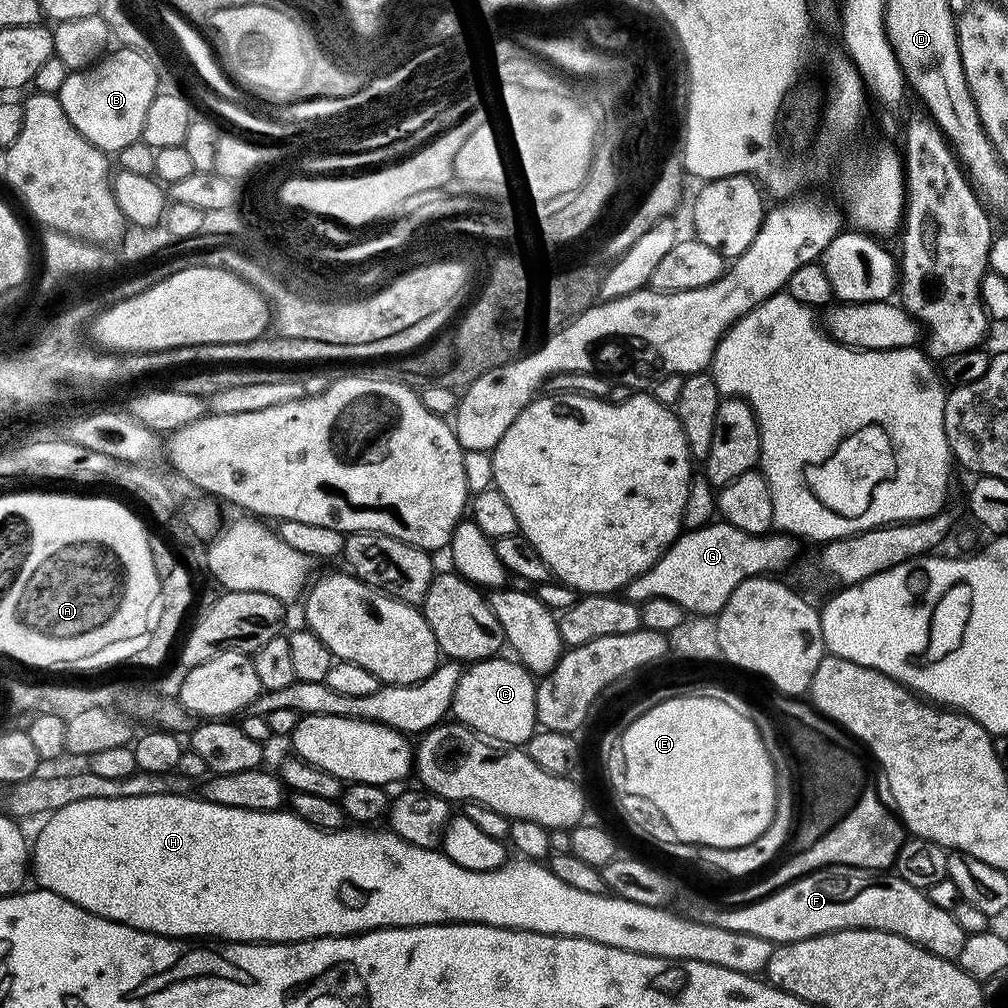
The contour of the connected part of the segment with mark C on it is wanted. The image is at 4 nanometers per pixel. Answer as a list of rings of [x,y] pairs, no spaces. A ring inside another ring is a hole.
[[[478,660],[465,667],[452,699],[451,715],[473,733],[504,746],[520,746],[537,731],[536,686],[533,673],[512,660]]]

